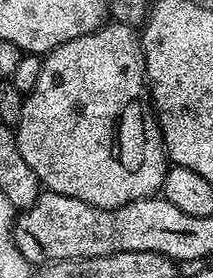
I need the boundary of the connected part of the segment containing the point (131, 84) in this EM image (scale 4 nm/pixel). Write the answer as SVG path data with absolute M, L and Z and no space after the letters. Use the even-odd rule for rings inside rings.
M119 22L103 24L90 34L76 36L76 40L68 40L42 58L40 77L36 80L36 88L25 95L22 104L22 115L16 127L20 156L28 163L28 168L36 172L39 183L51 194L72 196L76 200L84 200L84 204L92 204L96 208L120 208L129 202L141 198L155 197L162 189L162 181L168 169L168 155L162 144L162 132L158 128L158 120L154 116L152 103L148 97L146 84L146 55L142 53L142 40L139 31L133 26L125 26Z

